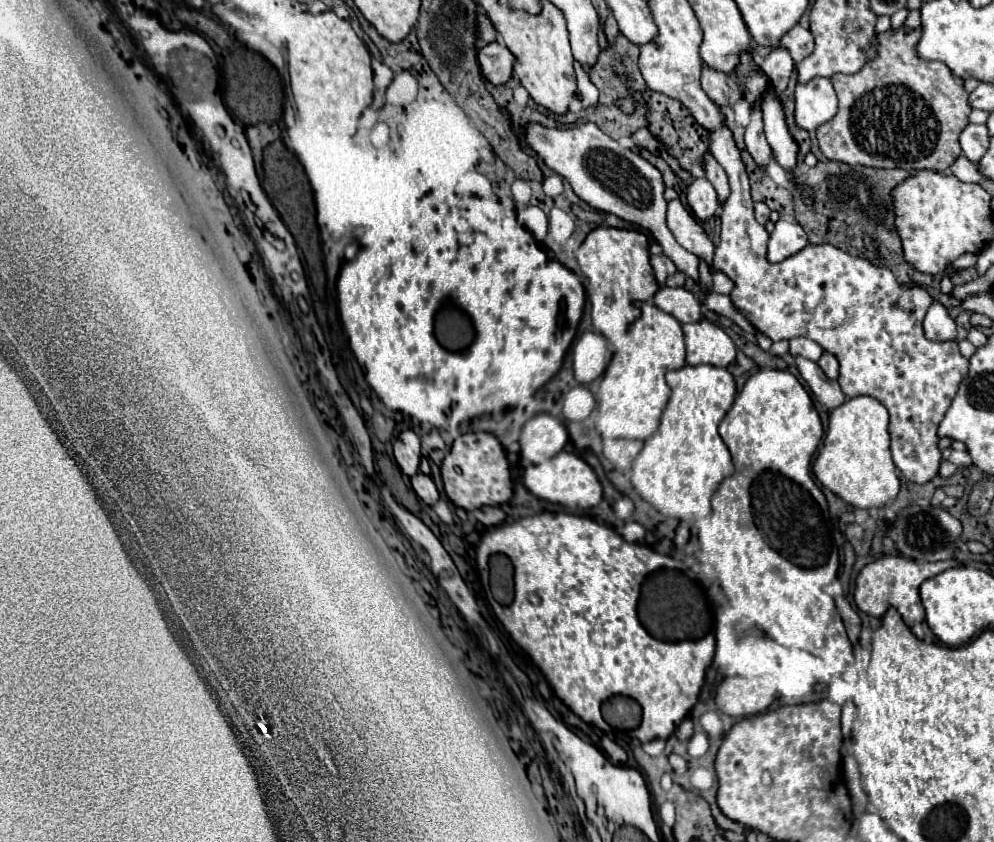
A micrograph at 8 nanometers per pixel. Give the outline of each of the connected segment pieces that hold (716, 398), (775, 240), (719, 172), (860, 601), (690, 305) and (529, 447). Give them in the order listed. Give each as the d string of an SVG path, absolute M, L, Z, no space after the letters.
M686 365L668 371L666 383L672 395L658 431L644 443L644 449L634 459L632 485L636 493L660 513L696 521L712 513L710 499L714 491L722 479L734 473L732 455L718 433L718 423L734 403L736 381L732 373L722 367Z
M780 219L776 223L776 229L770 233L768 241L768 259L772 263L784 261L786 257L796 255L796 251L802 251L808 245L806 231L790 219Z
M712 153L704 155L704 169L706 169L706 179L714 185L720 203L724 203L726 197L730 195L730 187L728 187L728 179L726 179L724 169L720 167L720 163L716 163Z
M884 555L868 565L862 567L862 571L856 577L856 589L854 589L854 601L860 611L882 617L888 607L896 607L902 619L912 627L916 621L924 621L924 605L920 603L920 585L938 575L940 571L948 567L956 567L956 561L944 561L944 563L916 563L912 559L904 559L902 555Z
M664 287L654 295L656 307L676 317L680 323L696 323L702 319L702 305L696 301L692 291L684 287Z
M548 413L534 415L520 433L522 457L533 464L542 463L552 455L564 451L568 443L568 431L564 423Z

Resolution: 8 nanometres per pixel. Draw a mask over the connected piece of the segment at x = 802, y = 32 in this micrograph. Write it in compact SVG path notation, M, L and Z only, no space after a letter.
M794 25L780 41L780 47L784 47L794 61L802 61L804 57L808 57L814 51L814 39L812 33L800 25Z

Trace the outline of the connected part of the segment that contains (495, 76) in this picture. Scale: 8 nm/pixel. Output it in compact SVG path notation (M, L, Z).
M494 41L478 51L478 61L480 61L482 75L490 83L506 85L508 79L512 77L512 67L516 63L516 57L512 55L512 51L508 51L508 47Z

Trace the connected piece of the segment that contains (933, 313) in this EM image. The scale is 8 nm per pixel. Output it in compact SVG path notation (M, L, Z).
M934 301L932 307L926 313L924 319L924 333L928 339L936 339L936 341L952 341L956 339L956 321L950 317L948 309Z

